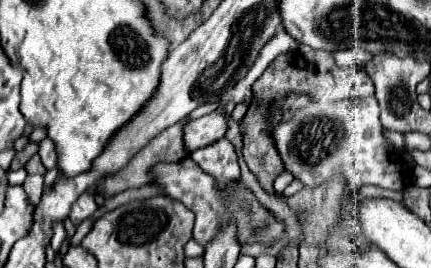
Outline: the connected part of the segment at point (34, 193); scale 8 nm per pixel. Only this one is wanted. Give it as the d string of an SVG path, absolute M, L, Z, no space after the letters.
M39 174L25 178L23 188L25 188L25 194L29 196L29 204L31 204L31 206L37 206L37 204L39 204L41 194L43 194L43 182L45 182L45 178L39 176Z

